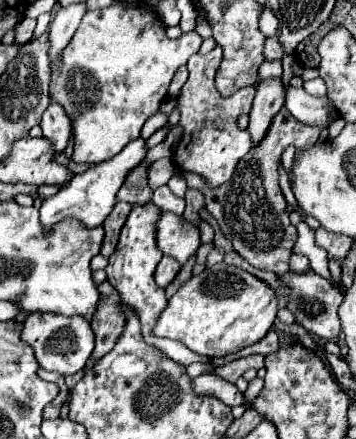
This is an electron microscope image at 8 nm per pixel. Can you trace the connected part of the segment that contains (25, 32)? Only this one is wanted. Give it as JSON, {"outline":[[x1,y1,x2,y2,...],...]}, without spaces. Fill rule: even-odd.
{"outline":[[24,19,24,21,18,25,18,29,16,29,16,41,18,41,18,43,26,43,26,41,32,37,34,27,36,27,36,19]]}

